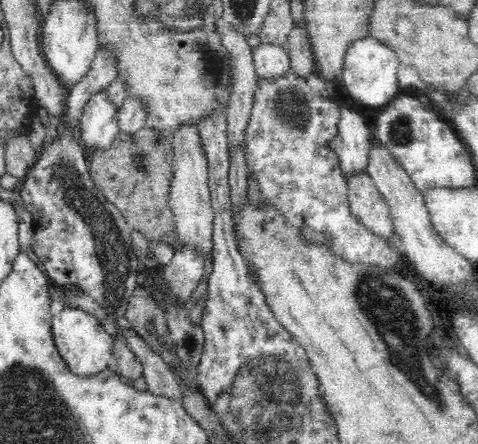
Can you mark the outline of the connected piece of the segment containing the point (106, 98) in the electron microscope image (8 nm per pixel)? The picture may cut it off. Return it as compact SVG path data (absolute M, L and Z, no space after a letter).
M107 89L94 91L82 106L80 141L88 148L104 149L120 131L118 108Z

